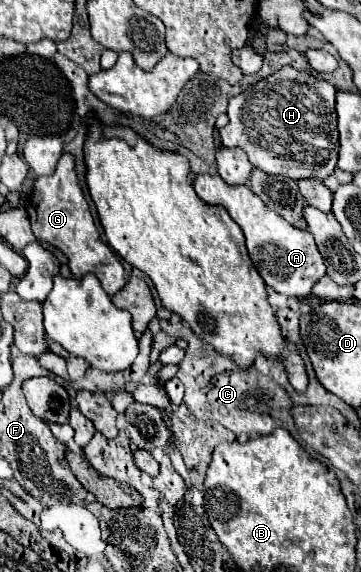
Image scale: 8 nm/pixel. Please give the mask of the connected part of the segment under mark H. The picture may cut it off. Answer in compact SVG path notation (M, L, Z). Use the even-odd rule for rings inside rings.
M289 65L251 85L247 91L229 99L229 123L221 127L221 139L225 147L243 147L249 161L263 169L269 175L285 175L291 179L315 177L325 181L335 165L339 153L339 131L337 131L337 115L335 115L335 93L337 89L323 79L313 77L307 71L293 69Z

